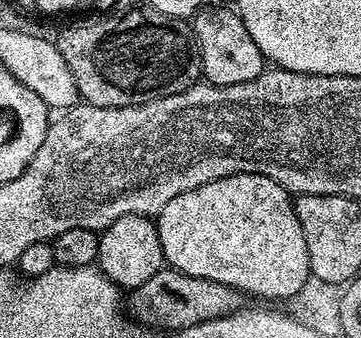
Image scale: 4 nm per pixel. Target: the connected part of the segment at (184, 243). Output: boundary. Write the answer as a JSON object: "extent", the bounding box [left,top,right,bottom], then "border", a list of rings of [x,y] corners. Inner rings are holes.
{"extent":[156,172,312,300],"border":[[[243,172],[228,178],[216,178],[216,182],[196,186],[196,190],[188,190],[188,194],[180,194],[180,198],[172,198],[172,202],[168,202],[168,206],[164,206],[164,210],[156,217],[156,223],[160,234],[162,259],[177,272],[183,272],[196,278],[208,278],[212,282],[220,282],[224,286],[235,288],[237,292],[241,292],[247,297],[263,296],[266,300],[286,300],[288,298],[290,300],[297,296],[298,291],[304,286],[304,282],[312,279],[308,262],[308,242],[304,242],[304,230],[300,226],[300,218],[294,209],[294,200],[291,193],[272,178],[264,178],[260,174],[244,174]]]}

